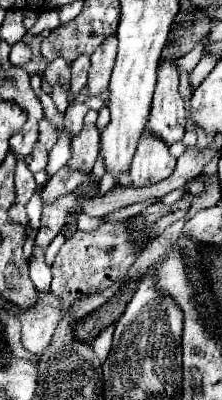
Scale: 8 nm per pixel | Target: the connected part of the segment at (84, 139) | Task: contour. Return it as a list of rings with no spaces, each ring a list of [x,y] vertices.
[[[89,109],[83,121],[81,131],[73,137],[71,149],[73,149],[73,157],[69,159],[69,167],[79,169],[79,171],[91,171],[97,159],[97,151],[99,151],[99,131],[95,127],[99,111]]]

